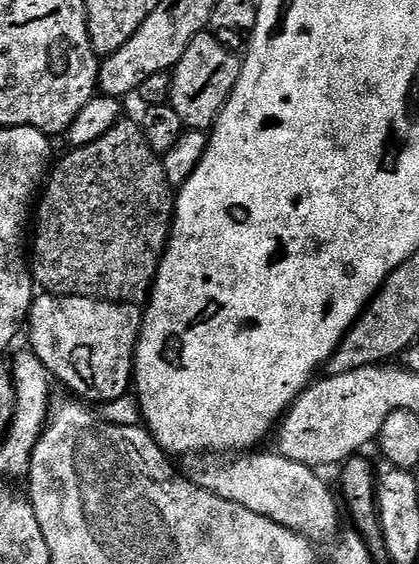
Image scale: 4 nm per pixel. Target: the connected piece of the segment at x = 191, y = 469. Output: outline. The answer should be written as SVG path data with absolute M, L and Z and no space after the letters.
M244 451L234 455L187 455L182 458L181 472L185 479L189 479L189 483L197 483L197 487L201 487L221 499L241 503L245 507L249 507L249 511L257 511L257 515L265 515L265 519L273 519L273 523L281 523L281 527L294 533L300 533L301 536L308 537L313 543L331 540L334 542L341 533L341 528L339 529L341 501L336 490L334 488L331 490L315 474L318 472L312 466L297 463L297 459L285 459L277 451L259 452L263 451Z

